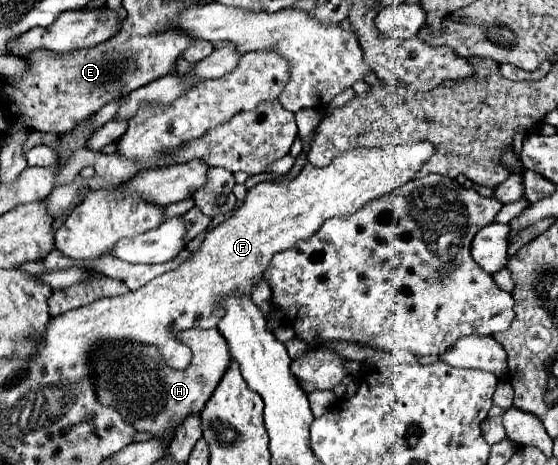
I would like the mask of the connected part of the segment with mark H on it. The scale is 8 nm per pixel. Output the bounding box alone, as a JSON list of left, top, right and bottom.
[91,329,231,447]

